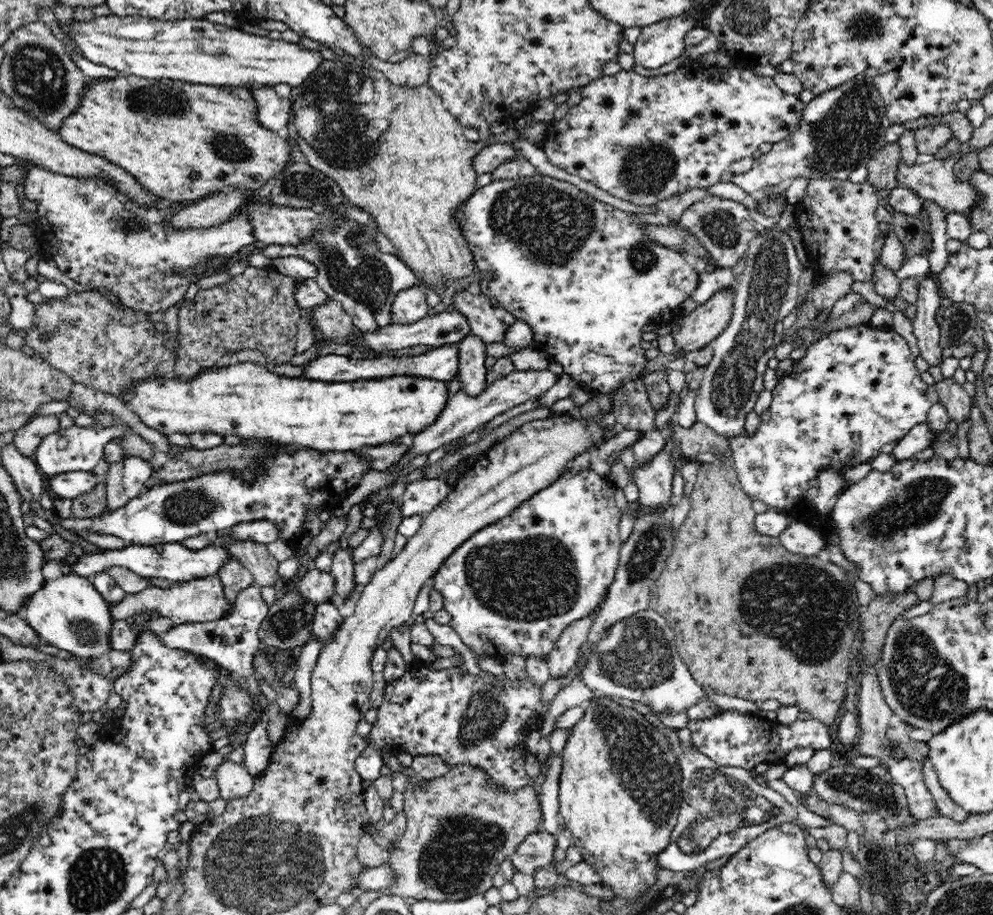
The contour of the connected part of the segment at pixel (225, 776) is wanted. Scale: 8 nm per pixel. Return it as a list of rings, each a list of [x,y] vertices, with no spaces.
[[[224,761],[216,768],[213,776],[220,787],[220,796],[225,801],[246,798],[254,790],[254,777],[243,763]]]

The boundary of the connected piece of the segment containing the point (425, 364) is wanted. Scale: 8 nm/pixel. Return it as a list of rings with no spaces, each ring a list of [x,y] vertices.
[[[456,345],[435,348],[417,356],[388,357],[376,356],[368,359],[361,356],[352,358],[344,355],[327,354],[318,356],[304,368],[303,377],[312,380],[330,382],[354,382],[361,380],[385,379],[392,376],[418,376],[419,378],[448,382],[458,374],[458,364],[461,362],[461,353]]]

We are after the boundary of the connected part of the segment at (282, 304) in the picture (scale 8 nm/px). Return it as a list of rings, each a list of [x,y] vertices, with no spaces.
[[[249,266],[246,270],[240,274],[233,276],[230,281],[217,285],[210,289],[200,289],[195,298],[189,300],[181,309],[180,312],[180,330],[178,332],[179,337],[179,347],[177,350],[177,359],[175,360],[175,373],[179,379],[194,379],[197,375],[201,374],[202,370],[209,370],[213,368],[224,356],[224,354],[232,353],[235,357],[236,353],[242,352],[242,350],[256,350],[262,353],[269,361],[274,362],[276,364],[286,364],[290,362],[290,358],[296,354],[296,331],[297,324],[301,317],[300,307],[298,303],[296,303],[296,299],[294,299],[294,290],[296,289],[297,279],[291,276],[286,276],[285,273],[281,273],[276,271],[276,269],[272,268],[272,266],[267,266],[263,268],[256,268]]]

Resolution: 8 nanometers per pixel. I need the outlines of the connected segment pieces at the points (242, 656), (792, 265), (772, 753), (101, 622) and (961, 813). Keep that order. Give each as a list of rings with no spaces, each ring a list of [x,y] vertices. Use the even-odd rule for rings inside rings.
[[[255,584],[241,592],[241,597],[234,602],[233,612],[224,619],[173,626],[161,635],[162,644],[168,648],[187,650],[191,654],[198,654],[200,657],[209,657],[217,661],[222,667],[237,672],[238,679],[244,679],[251,692],[263,696],[258,674],[254,673],[254,654],[259,653],[261,650],[259,646],[262,643],[258,630],[269,612],[264,599],[260,598],[261,589]]]
[[[786,206],[778,223],[765,234],[759,233],[749,242],[746,267],[737,282],[731,320],[713,343],[713,357],[706,365],[700,387],[695,394],[697,420],[716,434],[736,438],[744,434],[746,414],[754,412],[760,392],[764,390],[764,372],[768,360],[775,357],[781,337],[787,332],[782,320],[798,305],[798,281],[804,266],[796,255],[796,248],[786,230],[796,226],[795,206]]]
[[[720,708],[720,712],[714,718],[690,719],[686,727],[690,729],[691,744],[702,754],[722,766],[736,767],[750,772],[753,772],[758,764],[784,763],[792,748],[824,750],[824,748],[830,748],[832,744],[830,732],[826,730],[824,724],[812,718],[799,718],[792,724],[784,725],[776,719],[743,715],[738,711]]]
[[[70,574],[50,581],[28,600],[28,607],[20,616],[29,622],[30,627],[46,643],[76,657],[103,661],[113,649],[112,630],[115,619],[112,618],[111,604],[104,600],[101,592],[86,577]]]
[[[926,758],[926,760],[922,762],[921,771],[924,782],[934,799],[935,806],[941,811],[942,816],[952,818],[956,823],[966,823],[968,818],[967,812],[964,811],[963,808],[960,808],[950,796],[947,795],[947,792],[943,790],[929,758]]]

